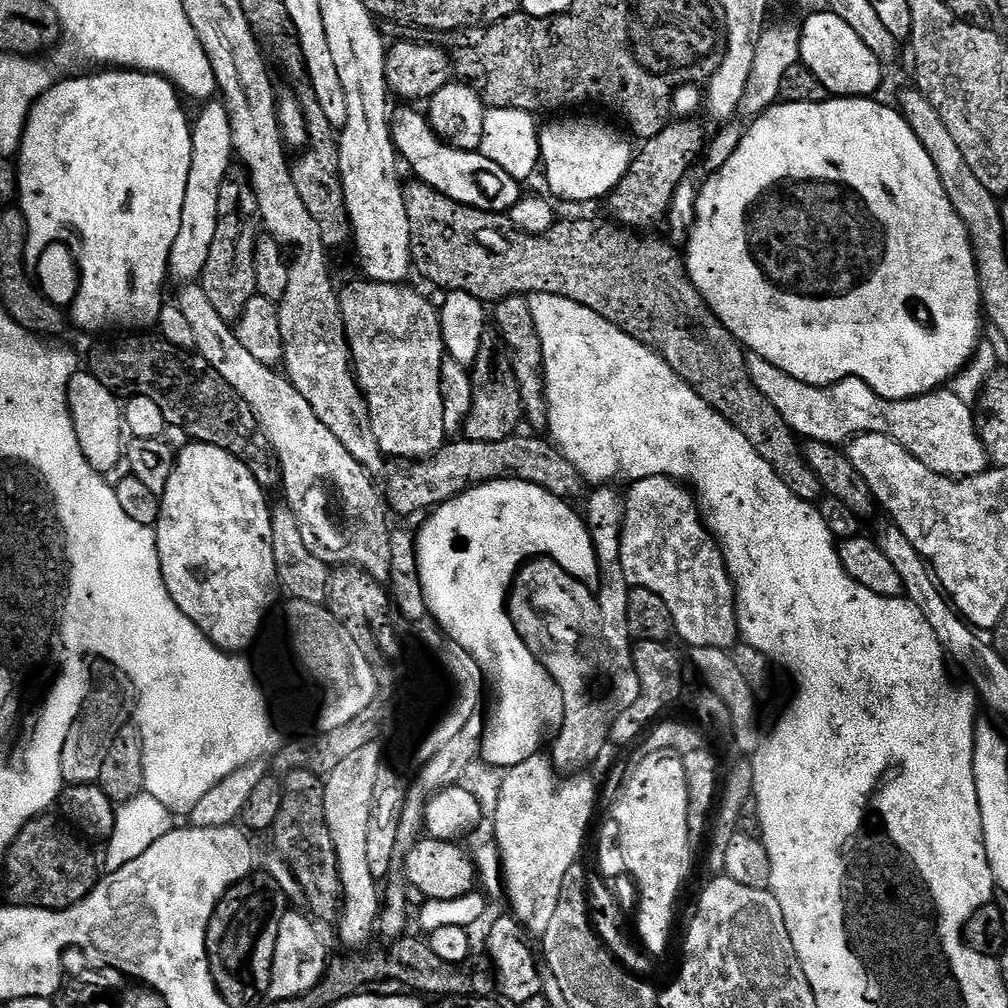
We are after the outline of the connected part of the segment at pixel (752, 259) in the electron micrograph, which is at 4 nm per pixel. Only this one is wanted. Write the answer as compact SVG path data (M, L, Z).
M829 98L820 104L777 102L755 117L749 123L752 125L749 126L748 133L745 131L741 135L738 150L734 150L730 162L726 162L726 166L722 166L722 170L711 173L704 185L702 183L699 185L696 197L696 221L686 241L686 249L688 248L686 263L689 278L702 294L704 301L710 306L710 310L719 318L722 326L726 326L726 330L731 336L735 340L739 340L751 355L766 358L766 362L778 366L778 370L782 370L790 378L798 378L798 382L823 386L825 384L836 384L840 380L847 380L849 376L853 376L862 382L866 382L870 386L870 390L874 390L882 398L887 400L909 400L915 396L924 396L928 392L937 391L941 386L947 385L952 377L957 372L961 372L964 365L971 360L972 353L975 352L977 344L982 339L982 333L980 333L980 320L982 324L980 283L978 282L976 263L974 262L972 243L968 237L968 231L962 222L962 218L958 218L950 198L946 198L946 190L942 190L942 178L938 178L938 170L934 170L934 162L930 162L930 154L926 154L922 142L918 142L914 130L910 130L910 126L899 111L895 107L887 108L886 105L879 104L878 101L879 99L876 98Z

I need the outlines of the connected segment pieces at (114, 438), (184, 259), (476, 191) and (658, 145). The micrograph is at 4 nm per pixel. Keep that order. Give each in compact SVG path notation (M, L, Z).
M77 370L68 383L68 409L74 422L74 434L78 434L78 446L82 446L82 454L95 472L106 474L122 463L126 452L126 429L122 404L116 393L106 390L91 372Z
M213 98L201 108L204 109L194 116L192 124L190 178L186 182L186 202L182 202L182 226L178 226L178 238L174 238L174 246L170 250L168 259L171 279L180 280L179 282L199 281L202 270L206 266L206 258L210 258L210 245L214 243L214 230L218 230L218 190L222 190L222 182L228 177L228 171L234 166L232 131L226 106L219 99Z
M400 106L391 113L391 131L393 146L399 159L412 167L412 172L421 184L429 184L434 190L444 192L454 202L487 212L511 213L512 208L522 198L521 181L515 180L498 162L490 162L480 151L458 150L444 143L428 123L423 111L415 112L415 107Z
M682 118L669 123L668 127L654 134L654 138L639 145L632 157L632 164L628 167L628 173L606 200L609 212L607 215L615 223L629 230L652 230L659 220L661 223L667 217L677 183L685 179L684 174L695 162L696 155L698 160L706 148L704 128L695 124L696 122L692 118Z

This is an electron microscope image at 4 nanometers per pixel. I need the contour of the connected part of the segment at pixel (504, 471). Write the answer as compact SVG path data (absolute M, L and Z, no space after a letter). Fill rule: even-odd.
M523 434L502 438L502 442L453 439L427 460L400 462L395 465L397 468L388 476L388 485L383 485L382 488L387 507L400 516L412 516L415 512L427 513L447 500L469 492L471 488L495 480L530 482L560 500L579 501L586 492L586 481L582 474L578 474L578 470L556 449L555 444L544 440Z

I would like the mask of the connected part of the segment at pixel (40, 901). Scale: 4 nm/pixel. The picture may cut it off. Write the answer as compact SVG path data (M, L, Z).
M41 814L28 821L2 860L9 905L17 908L49 908L58 912L61 908L69 908L79 900L85 900L92 893L98 879L98 860L83 844L85 841L75 831L72 832L67 832L52 814Z

